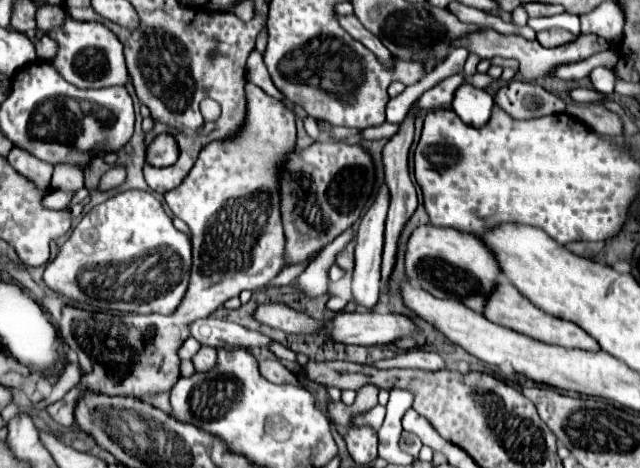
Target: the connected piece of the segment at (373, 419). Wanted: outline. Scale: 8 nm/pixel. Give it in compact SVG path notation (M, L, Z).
M376 405L370 411L366 411L362 415L356 415L354 417L354 425L356 427L360 427L360 425L372 425L374 429L378 429L382 425L382 421L384 421L384 413L386 413L384 406Z

